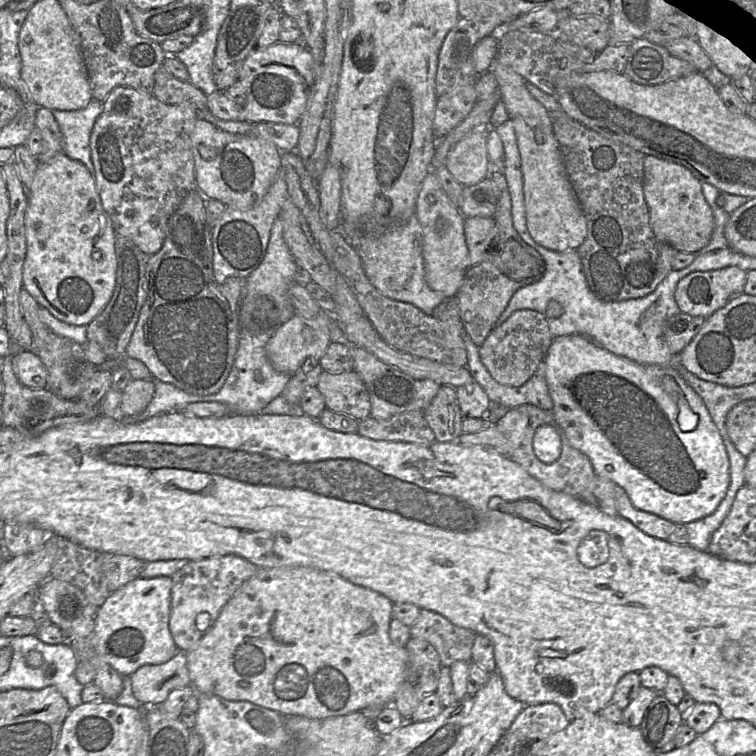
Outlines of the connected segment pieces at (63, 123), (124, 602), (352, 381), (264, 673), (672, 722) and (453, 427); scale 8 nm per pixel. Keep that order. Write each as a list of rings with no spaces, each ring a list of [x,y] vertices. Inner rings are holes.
[[[93,99],[79,110],[52,110],[63,135],[63,152],[71,159],[84,164],[93,174],[90,136],[96,119],[103,111],[101,101]]]
[[[169,576],[138,577],[113,592],[98,608],[93,648],[115,671],[130,676],[144,665],[158,665],[178,651],[169,630],[172,580]]]
[[[323,370],[316,387],[324,397],[325,409],[349,415],[357,421],[370,416],[370,395],[354,370],[341,373]]]
[[[304,566],[257,568],[256,572],[243,582],[241,587],[221,609],[212,628],[186,652],[190,685],[197,694],[209,694],[229,701],[247,701],[273,710],[282,716],[299,715],[311,719],[324,719],[361,712],[370,707],[392,705],[403,681],[408,661],[405,647],[398,647],[389,637],[393,603],[382,594],[351,583],[331,571]]]
[[[659,693],[647,708],[639,730],[654,753],[665,753],[676,748],[675,737],[684,722],[677,706]]]
[[[450,385],[440,386],[425,410],[425,420],[433,431],[437,442],[450,442],[462,434],[463,416],[455,388]]]

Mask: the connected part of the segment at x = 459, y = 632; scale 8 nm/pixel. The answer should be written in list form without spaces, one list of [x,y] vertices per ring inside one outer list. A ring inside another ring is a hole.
[[[420,609],[417,619],[410,626],[410,636],[413,638],[424,639],[432,645],[438,653],[441,667],[450,667],[450,665],[456,661],[472,661],[472,646],[476,633],[452,624],[436,612]]]

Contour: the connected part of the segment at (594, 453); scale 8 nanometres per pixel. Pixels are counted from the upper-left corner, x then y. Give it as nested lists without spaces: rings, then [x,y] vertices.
[[[567,335],[555,337],[543,359],[545,379],[552,399],[552,413],[558,432],[563,432],[571,446],[583,452],[590,460],[595,474],[607,477],[621,486],[633,505],[645,512],[665,518],[671,522],[686,524],[713,513],[724,499],[730,484],[730,462],[723,439],[709,411],[696,391],[684,380],[675,367],[644,365],[618,356],[587,337]]]

